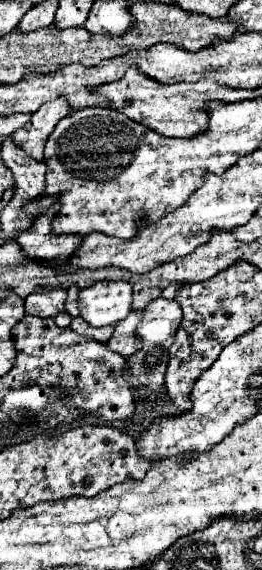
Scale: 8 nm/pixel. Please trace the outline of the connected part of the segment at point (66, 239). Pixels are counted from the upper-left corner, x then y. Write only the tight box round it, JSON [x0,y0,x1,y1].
[17,215,81,265]

